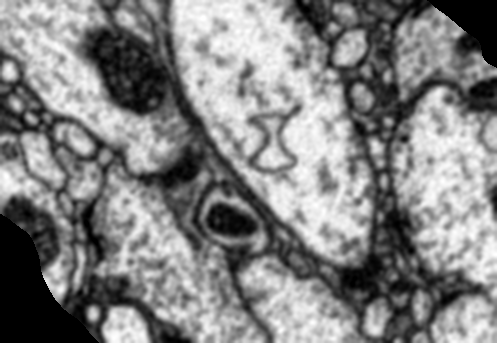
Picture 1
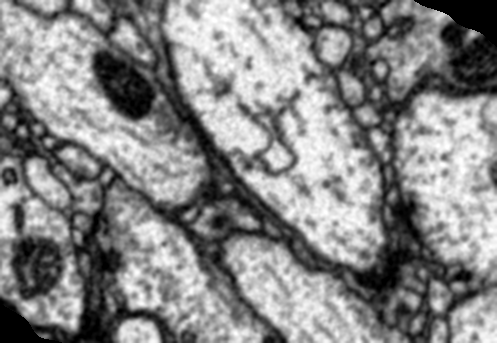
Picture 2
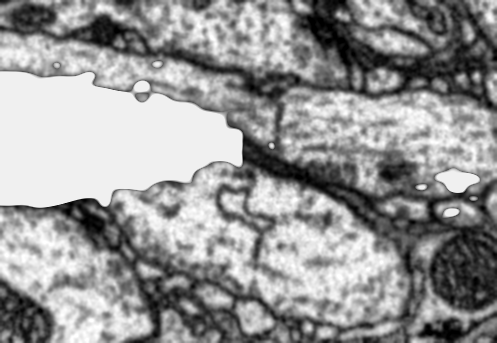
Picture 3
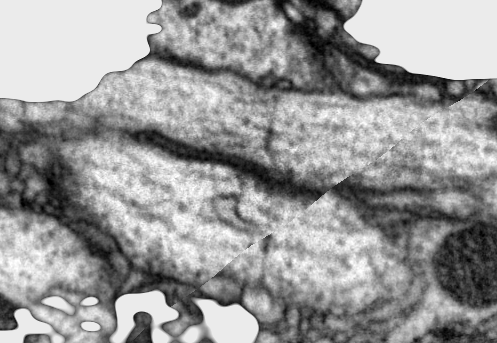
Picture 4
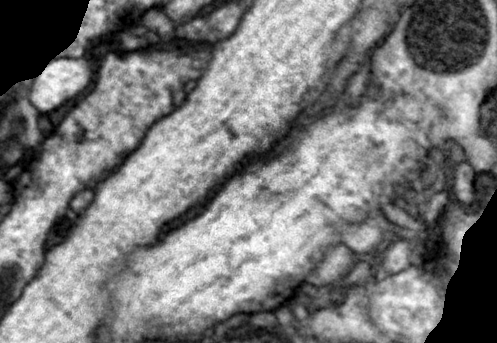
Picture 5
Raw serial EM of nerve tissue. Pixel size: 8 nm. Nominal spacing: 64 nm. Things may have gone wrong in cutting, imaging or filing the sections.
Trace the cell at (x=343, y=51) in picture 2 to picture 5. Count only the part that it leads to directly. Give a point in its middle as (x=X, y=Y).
(x=362, y=238)

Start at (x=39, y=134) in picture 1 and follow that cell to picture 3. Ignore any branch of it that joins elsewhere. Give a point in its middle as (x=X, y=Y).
(x=388, y=42)

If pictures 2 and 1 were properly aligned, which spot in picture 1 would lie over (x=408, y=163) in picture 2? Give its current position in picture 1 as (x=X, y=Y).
(x=408, y=176)

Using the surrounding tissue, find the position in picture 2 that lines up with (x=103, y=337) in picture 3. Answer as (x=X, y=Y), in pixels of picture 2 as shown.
(x=463, y=119)

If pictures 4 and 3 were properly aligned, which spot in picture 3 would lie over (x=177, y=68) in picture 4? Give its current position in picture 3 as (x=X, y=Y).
(x=185, y=62)

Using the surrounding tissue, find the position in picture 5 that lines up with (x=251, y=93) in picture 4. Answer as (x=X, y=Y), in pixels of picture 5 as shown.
(x=181, y=120)

